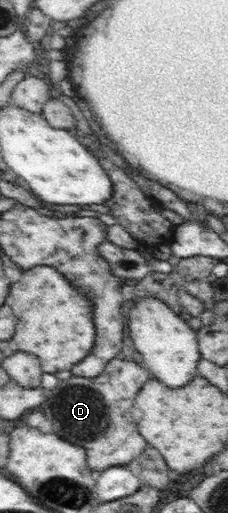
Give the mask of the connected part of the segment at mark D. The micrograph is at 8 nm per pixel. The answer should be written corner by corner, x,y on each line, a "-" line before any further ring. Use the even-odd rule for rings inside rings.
121,355
109,361
97,377
71,376
60,380
54,389
45,392
47,403
43,403
41,410
57,435
87,449
87,463
95,473
111,466
125,466
147,447
141,433
137,433
137,421
133,421
131,409
133,399
151,378
141,365

